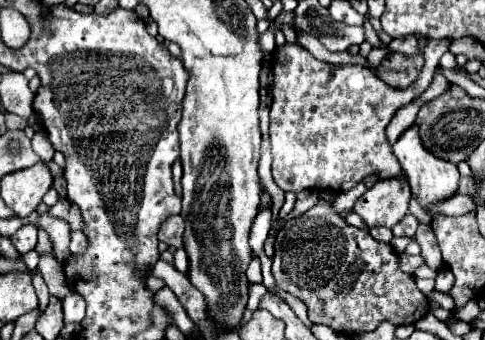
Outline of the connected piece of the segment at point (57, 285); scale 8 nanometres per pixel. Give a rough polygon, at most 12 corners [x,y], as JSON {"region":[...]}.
{"region":[[50,254],[40,256],[38,270],[50,294],[70,294],[62,264]]}

